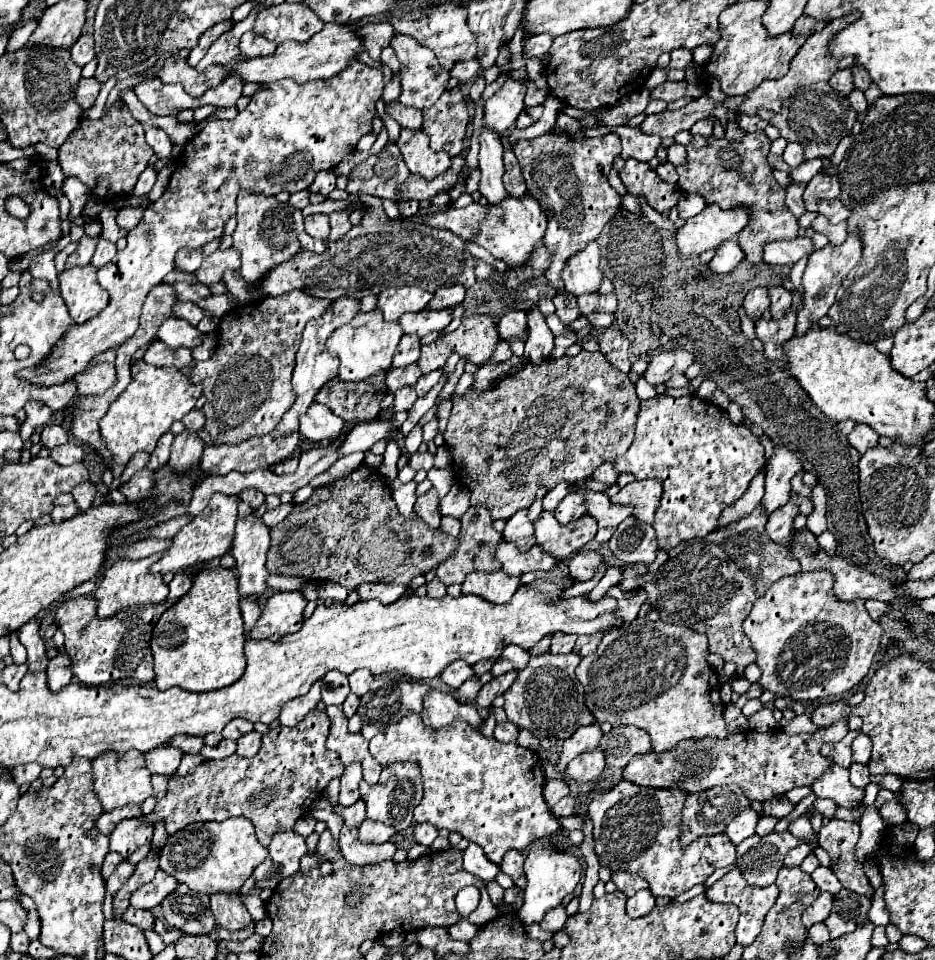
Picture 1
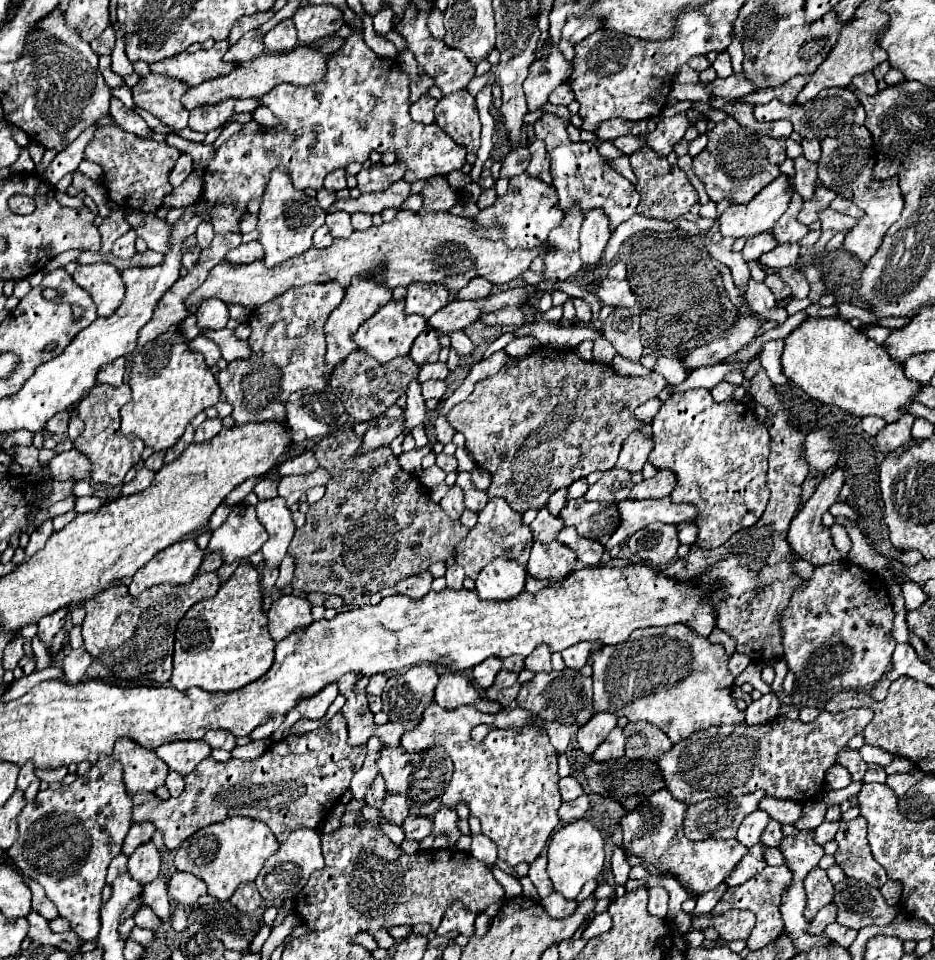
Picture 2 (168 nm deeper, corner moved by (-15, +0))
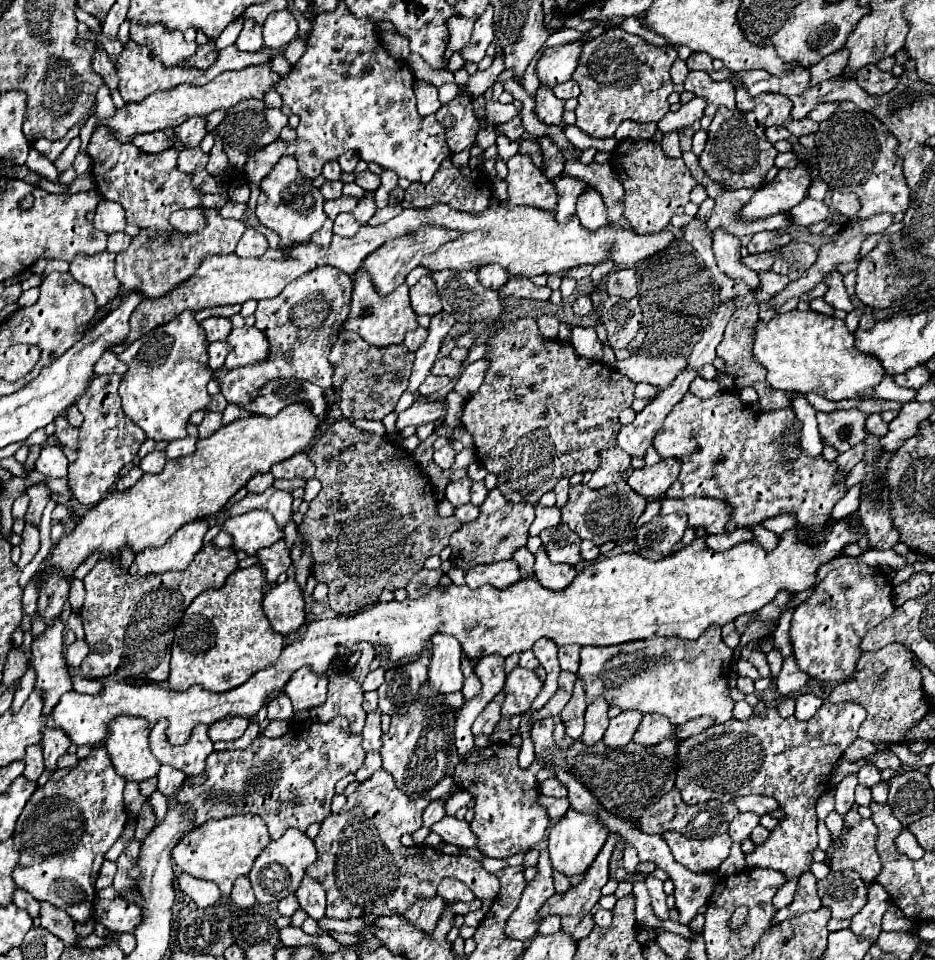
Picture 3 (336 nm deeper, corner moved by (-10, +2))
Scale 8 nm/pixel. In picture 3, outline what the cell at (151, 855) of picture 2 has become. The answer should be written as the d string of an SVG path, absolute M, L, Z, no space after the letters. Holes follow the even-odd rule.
M146 803L146 809L142 809L142 813L138 815L138 825L136 825L134 839L140 841L140 843L144 843L144 839L148 837L148 833L152 831L154 825L156 825L156 819L154 819L152 807L150 807L150 803Z

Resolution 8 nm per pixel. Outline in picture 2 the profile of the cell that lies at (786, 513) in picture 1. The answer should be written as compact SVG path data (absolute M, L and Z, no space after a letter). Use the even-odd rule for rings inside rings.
M837 467L831 475L827 475L827 477L819 483L819 487L817 487L817 491L813 493L813 497L805 503L805 509L791 521L791 527L789 527L787 541L789 541L791 549L795 551L795 555L797 555L799 559L807 559L807 561L813 563L815 567L827 565L827 563L839 563L839 561L843 561L843 559L847 557L847 555L843 555L843 553L839 553L839 551L835 549L829 527L825 527L825 525L821 523L821 515L837 501L843 483L845 483L845 473L843 473L843 469Z

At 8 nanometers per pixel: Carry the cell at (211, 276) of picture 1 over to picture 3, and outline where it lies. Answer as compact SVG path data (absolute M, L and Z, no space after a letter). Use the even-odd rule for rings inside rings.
M248 227L240 239L240 243L236 245L236 255L238 257L260 257L262 253L266 253L268 249L268 241L264 235L260 235L256 229Z

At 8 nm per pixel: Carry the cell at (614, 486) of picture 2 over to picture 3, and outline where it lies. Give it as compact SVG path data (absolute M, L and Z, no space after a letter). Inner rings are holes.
M618 447L608 449L606 453L602 453L602 463L592 473L588 487L590 489L602 489L602 487L608 487L614 483L622 483L630 477L632 471L634 469L632 469L630 457L626 457L626 453L622 453Z

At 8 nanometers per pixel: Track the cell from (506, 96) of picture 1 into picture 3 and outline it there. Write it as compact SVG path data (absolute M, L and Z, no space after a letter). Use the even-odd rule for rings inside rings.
M582 41L548 47L542 51L536 63L536 77L540 85L554 87L572 77L572 71L578 67L578 53Z

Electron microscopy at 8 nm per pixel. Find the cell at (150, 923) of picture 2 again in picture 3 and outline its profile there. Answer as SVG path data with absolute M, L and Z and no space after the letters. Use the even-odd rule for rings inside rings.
M116 897L112 901L102 899L96 903L94 917L98 917L108 929L114 929L120 933L124 933L124 931L134 933L134 929L142 921L142 909L120 897Z

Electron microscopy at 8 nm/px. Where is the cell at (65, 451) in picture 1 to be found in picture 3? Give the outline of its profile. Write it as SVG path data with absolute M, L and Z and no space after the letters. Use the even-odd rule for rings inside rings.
M48 445L48 447L42 447L34 469L48 477L66 479L68 477L68 459L58 445Z

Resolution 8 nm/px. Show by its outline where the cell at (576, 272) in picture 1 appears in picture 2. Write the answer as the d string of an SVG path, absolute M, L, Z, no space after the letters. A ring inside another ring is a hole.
M601 209L587 211L585 221L581 225L581 233L579 233L583 263L595 265L601 259L609 237L611 237L611 229L609 229L609 219L605 211Z

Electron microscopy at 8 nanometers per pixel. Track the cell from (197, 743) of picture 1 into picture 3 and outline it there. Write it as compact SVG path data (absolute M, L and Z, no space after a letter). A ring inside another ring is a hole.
M226 717L226 721L218 721L208 729L210 741L236 741L246 731L248 721L244 717Z

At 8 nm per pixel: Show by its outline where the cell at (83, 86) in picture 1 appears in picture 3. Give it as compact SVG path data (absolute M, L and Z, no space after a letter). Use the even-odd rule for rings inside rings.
M154 131L154 133L136 133L132 137L132 143L140 147L144 153L160 153L162 149L172 147L164 135L164 131Z

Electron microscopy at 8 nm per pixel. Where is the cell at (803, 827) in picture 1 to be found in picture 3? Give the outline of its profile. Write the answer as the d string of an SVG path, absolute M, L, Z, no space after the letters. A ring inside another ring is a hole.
M746 795L746 797L736 797L734 805L740 811L754 811L758 815L766 815L774 809L778 809L778 801L772 797L764 797L764 795Z

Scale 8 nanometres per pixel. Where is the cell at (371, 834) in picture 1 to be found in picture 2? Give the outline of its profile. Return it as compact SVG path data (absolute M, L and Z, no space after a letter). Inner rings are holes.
M409 815L409 817L405 819L405 823L403 823L403 829L405 829L407 839L421 841L423 837L431 835L431 831L433 831L433 819L419 817L419 815Z

